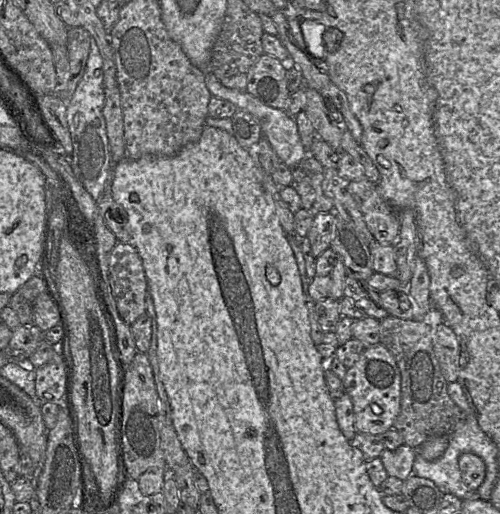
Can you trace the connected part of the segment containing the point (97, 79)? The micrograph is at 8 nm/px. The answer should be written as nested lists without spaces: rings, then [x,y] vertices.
[[[91,36],[85,73],[67,106],[67,122],[73,144],[73,152],[67,157],[75,177],[97,203],[112,168],[110,144],[103,116],[104,104],[103,59],[97,43]]]

